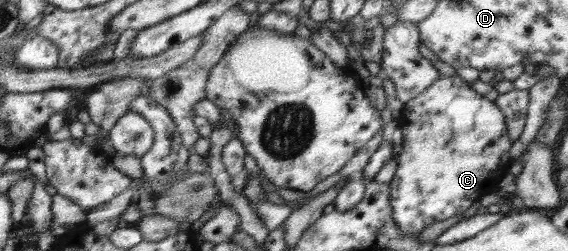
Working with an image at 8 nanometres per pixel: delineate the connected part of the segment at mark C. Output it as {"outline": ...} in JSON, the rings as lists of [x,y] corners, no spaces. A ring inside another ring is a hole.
{"outline":[[[458,75],[440,76],[420,95],[403,104],[402,151],[397,159],[396,172],[391,180],[391,204],[396,225],[402,233],[420,233],[438,220],[446,220],[456,214],[470,213],[479,199],[498,190],[502,176],[508,174],[511,141],[506,134],[506,120],[494,102],[478,98],[478,94]]]}

